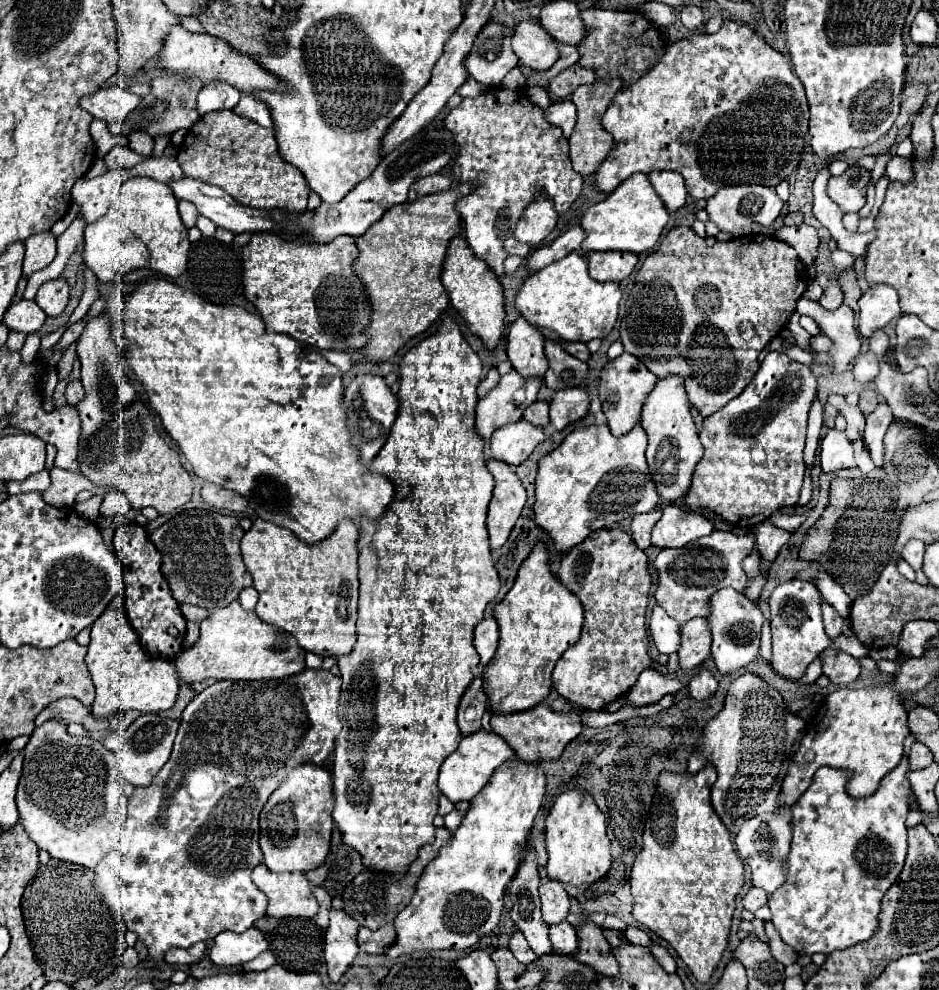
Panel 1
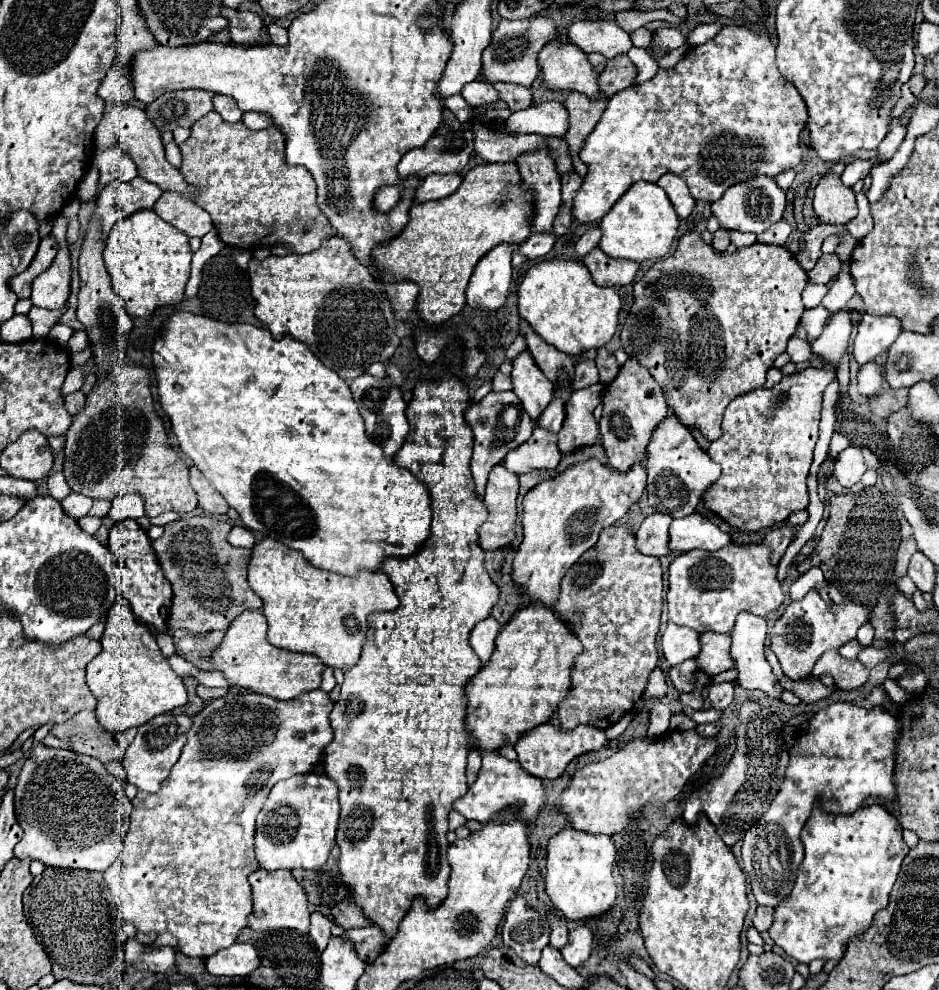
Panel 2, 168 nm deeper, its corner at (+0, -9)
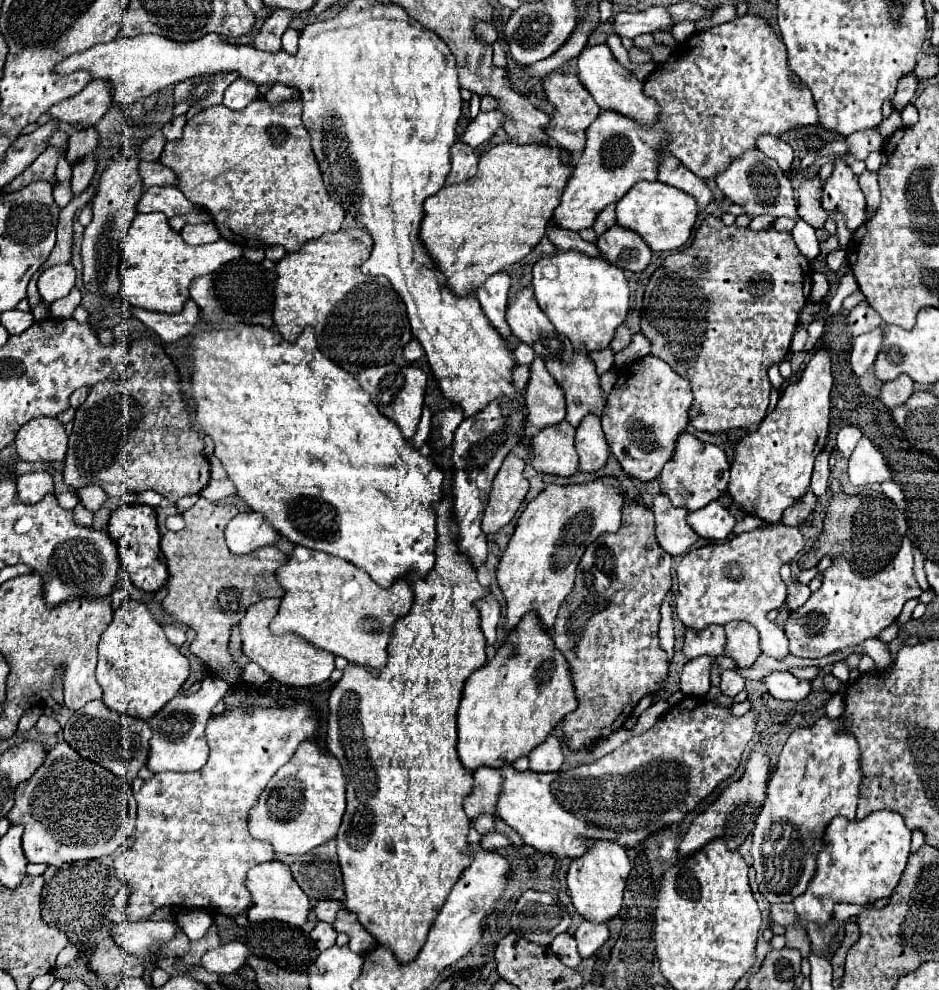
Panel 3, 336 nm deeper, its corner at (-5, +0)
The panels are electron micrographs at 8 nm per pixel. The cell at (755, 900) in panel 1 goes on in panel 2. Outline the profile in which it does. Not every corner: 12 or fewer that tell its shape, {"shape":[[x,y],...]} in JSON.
{"shape":[[760,906],[754,916],[754,928],[758,932],[770,930],[774,910]]}

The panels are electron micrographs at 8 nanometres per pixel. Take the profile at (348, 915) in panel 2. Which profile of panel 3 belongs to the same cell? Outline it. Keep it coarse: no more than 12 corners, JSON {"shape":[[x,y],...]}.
{"shape":[[317,901],[313,913],[319,921],[331,923],[341,901]]}

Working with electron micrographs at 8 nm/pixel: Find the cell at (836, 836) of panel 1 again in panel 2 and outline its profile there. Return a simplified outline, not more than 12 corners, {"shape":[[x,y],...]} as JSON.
{"shape":[[882,806],[814,808],[770,938],[810,964],[888,906],[908,854]]}

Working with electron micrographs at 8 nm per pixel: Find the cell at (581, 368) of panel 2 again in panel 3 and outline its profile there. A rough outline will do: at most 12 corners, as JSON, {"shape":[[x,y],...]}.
{"shape":[[609,347],[589,353],[597,375],[603,375],[613,365]]}

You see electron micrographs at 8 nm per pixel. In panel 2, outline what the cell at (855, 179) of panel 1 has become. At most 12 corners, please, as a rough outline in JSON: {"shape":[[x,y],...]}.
{"shape":[[832,172],[822,176],[813,211],[824,224],[848,224],[856,194]]}

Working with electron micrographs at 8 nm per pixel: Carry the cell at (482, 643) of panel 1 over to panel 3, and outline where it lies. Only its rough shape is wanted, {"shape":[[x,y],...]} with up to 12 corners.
{"shape":[[491,595],[477,603],[487,645],[495,645],[501,607]]}

